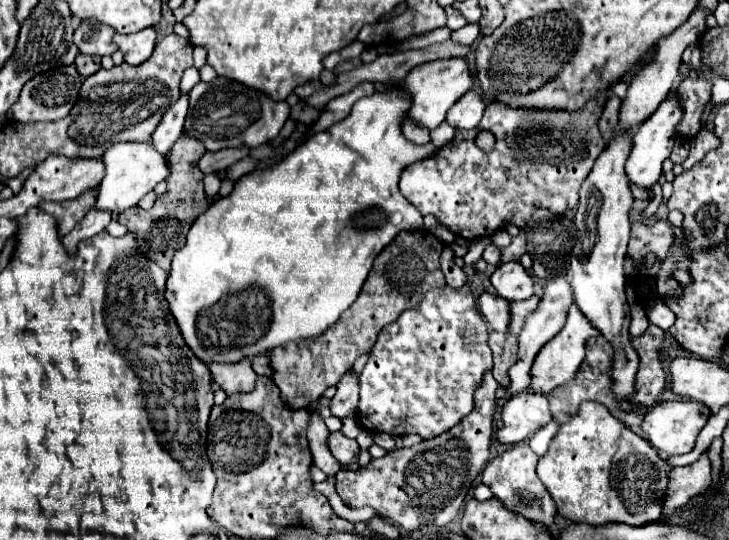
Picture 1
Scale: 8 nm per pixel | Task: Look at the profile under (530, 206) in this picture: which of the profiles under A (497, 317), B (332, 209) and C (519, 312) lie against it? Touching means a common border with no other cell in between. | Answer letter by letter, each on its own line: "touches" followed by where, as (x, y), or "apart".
A: apart
B: touches (399, 178)
C: apart

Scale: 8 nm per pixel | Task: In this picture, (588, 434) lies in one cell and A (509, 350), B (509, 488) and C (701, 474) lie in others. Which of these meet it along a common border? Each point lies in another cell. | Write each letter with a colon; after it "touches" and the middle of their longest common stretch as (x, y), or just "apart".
A: apart
B: touches (545, 486)
C: touches (663, 499)

